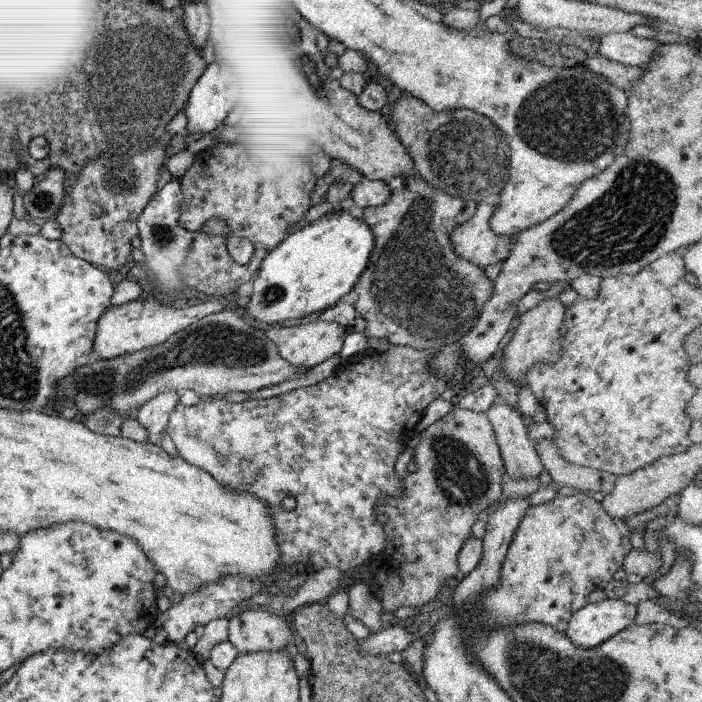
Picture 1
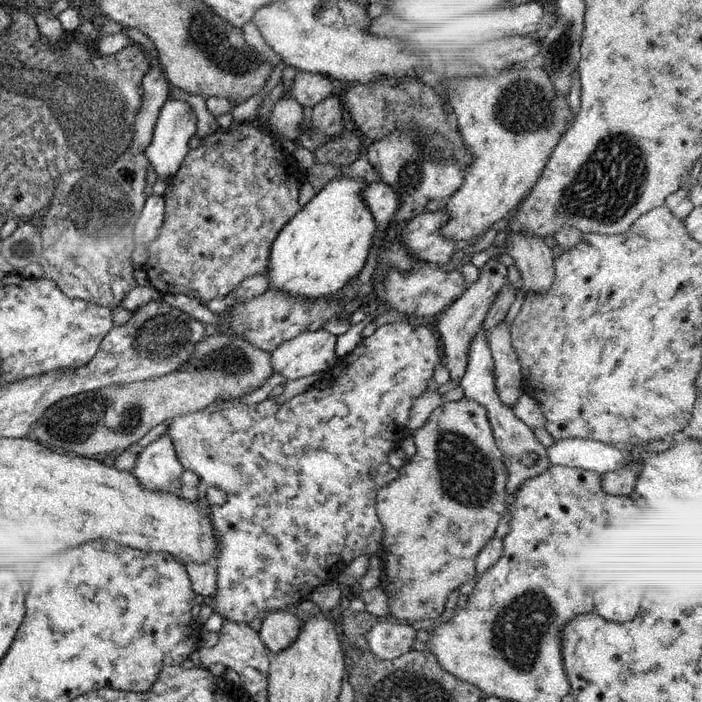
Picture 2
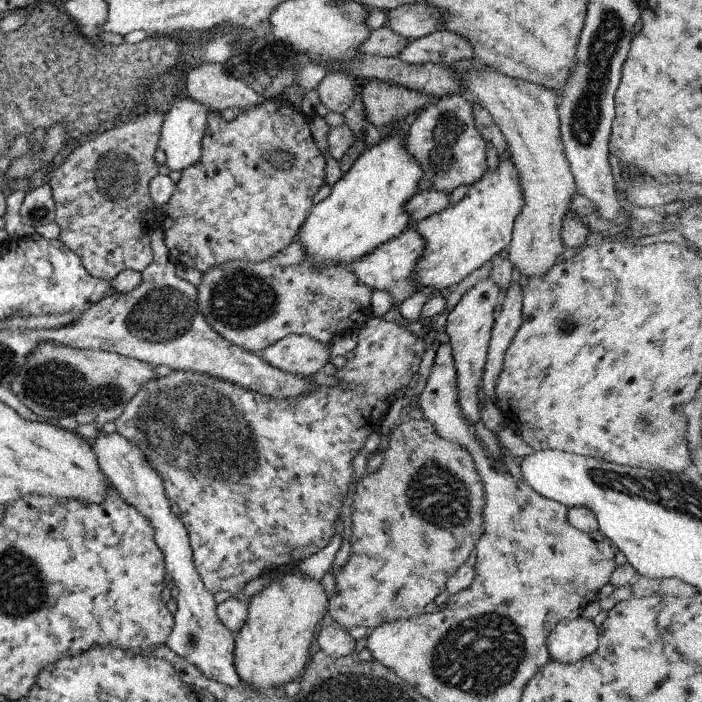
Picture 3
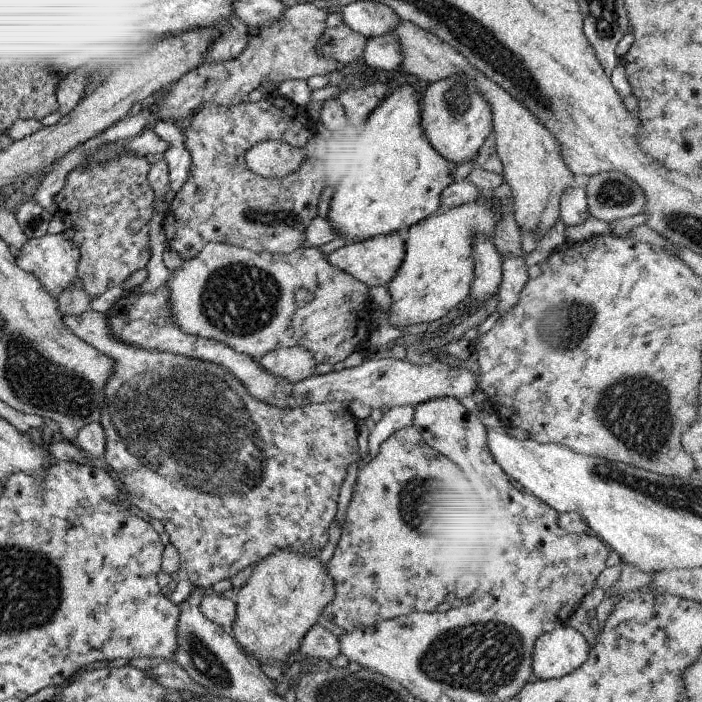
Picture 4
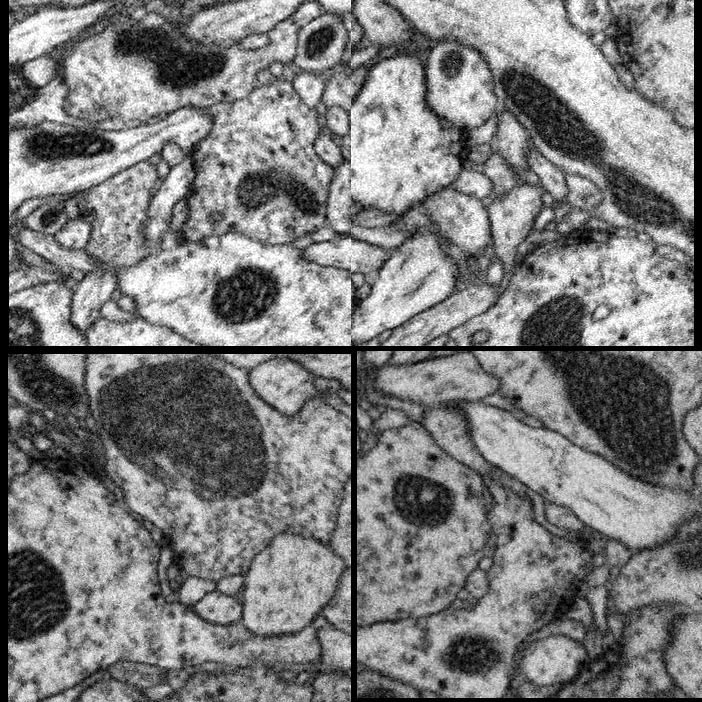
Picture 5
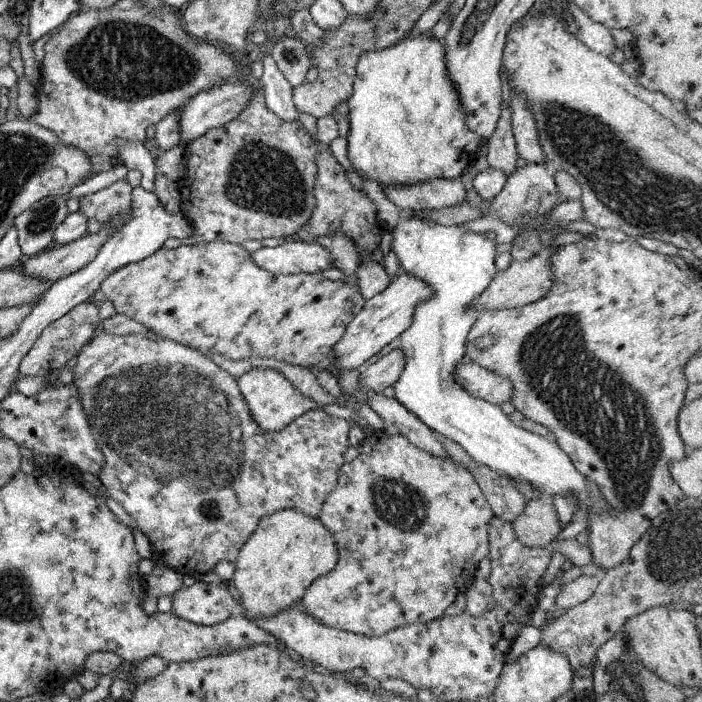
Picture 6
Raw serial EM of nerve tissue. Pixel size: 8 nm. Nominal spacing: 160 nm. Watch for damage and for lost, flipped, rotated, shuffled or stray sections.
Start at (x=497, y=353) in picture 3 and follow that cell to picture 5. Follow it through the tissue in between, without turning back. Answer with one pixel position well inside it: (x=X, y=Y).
(x=511, y=218)

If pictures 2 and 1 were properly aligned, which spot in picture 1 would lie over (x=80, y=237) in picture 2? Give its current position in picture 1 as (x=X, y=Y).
(x=96, y=204)

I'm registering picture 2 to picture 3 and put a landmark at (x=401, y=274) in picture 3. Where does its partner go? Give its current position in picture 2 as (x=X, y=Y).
(x=391, y=268)

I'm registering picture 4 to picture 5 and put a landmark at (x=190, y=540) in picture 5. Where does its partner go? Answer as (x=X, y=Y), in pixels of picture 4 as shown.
(x=183, y=538)

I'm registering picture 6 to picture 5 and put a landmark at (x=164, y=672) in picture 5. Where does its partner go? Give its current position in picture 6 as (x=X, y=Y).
(x=157, y=670)

